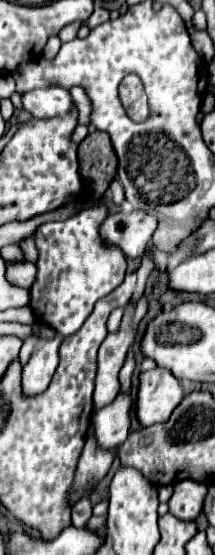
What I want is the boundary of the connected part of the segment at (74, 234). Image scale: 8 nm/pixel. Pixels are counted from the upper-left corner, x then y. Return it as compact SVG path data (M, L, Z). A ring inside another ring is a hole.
M100 203L82 209L64 223L40 225L34 233L38 273L30 289L30 307L38 321L56 329L64 337L76 333L92 313L94 303L112 293L126 277L126 255L120 247L108 245L100 237L100 227L106 215L108 207Z

